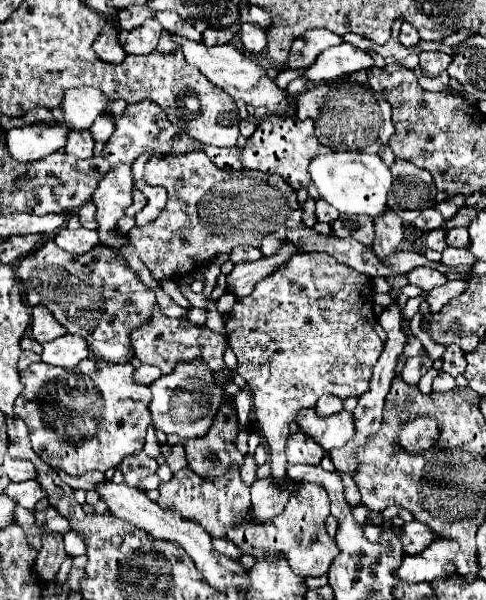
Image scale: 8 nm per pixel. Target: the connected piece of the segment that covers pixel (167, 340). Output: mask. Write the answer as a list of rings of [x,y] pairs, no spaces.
[[[161,311],[153,313],[153,319],[149,319],[149,323],[137,331],[133,331],[133,353],[141,363],[149,363],[149,365],[157,365],[161,367],[163,373],[173,373],[173,369],[177,367],[177,363],[181,361],[195,361],[195,359],[203,359],[203,363],[211,369],[215,383],[219,387],[225,387],[227,381],[233,379],[233,371],[225,365],[223,361],[223,353],[227,349],[227,335],[219,335],[211,329],[197,327],[195,323],[191,323],[189,319],[171,319],[167,315],[163,315]]]

